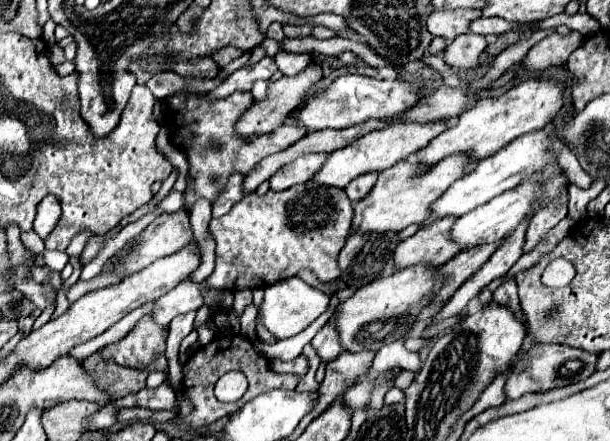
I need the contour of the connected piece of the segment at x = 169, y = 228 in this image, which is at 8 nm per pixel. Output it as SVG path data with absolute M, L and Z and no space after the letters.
M179 210L179 212L163 212L163 214L159 214L143 230L139 242L135 242L135 246L133 246L131 252L125 252L123 250L121 256L113 260L113 266L105 266L105 268L109 272L121 272L123 276L127 276L127 274L133 274L133 272L139 272L143 268L147 268L149 264L153 264L159 258L165 258L169 254L179 252L181 248L185 248L191 242L193 242L193 230L191 230L191 224L189 224L189 214L185 210Z

